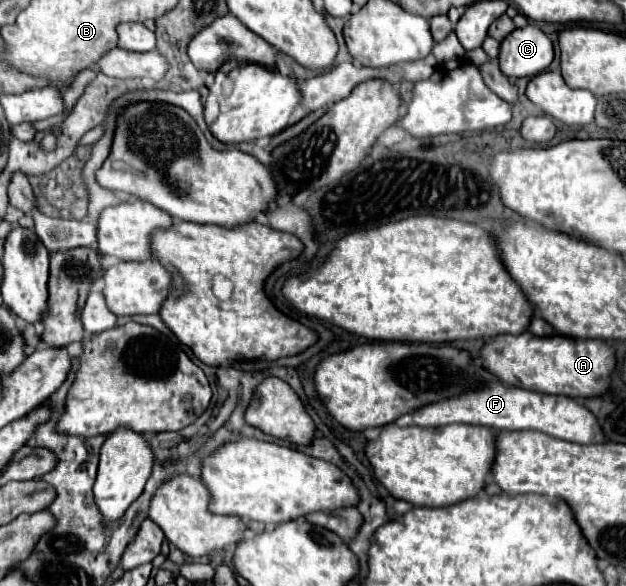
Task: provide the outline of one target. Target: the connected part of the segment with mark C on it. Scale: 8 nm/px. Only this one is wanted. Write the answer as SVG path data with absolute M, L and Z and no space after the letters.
M536 25L514 29L500 45L500 69L508 77L534 77L548 69L554 59L554 45Z

